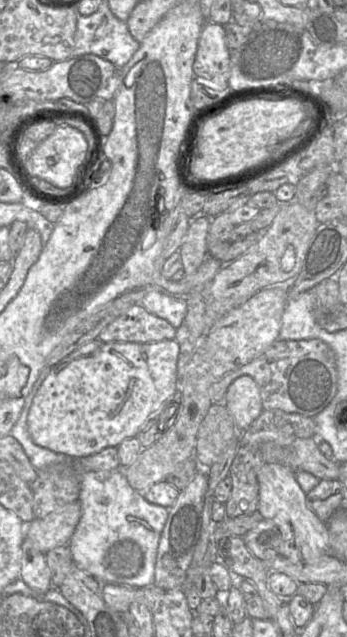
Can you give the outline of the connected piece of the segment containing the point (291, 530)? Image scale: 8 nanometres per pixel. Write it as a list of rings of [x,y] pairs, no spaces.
[[[264,464],[257,474],[259,484],[259,503],[257,511],[263,519],[272,520],[281,533],[281,545],[278,554],[291,562],[314,562],[329,553],[329,532],[327,523],[320,520],[309,507],[307,494],[296,480],[296,472],[289,467]]]

